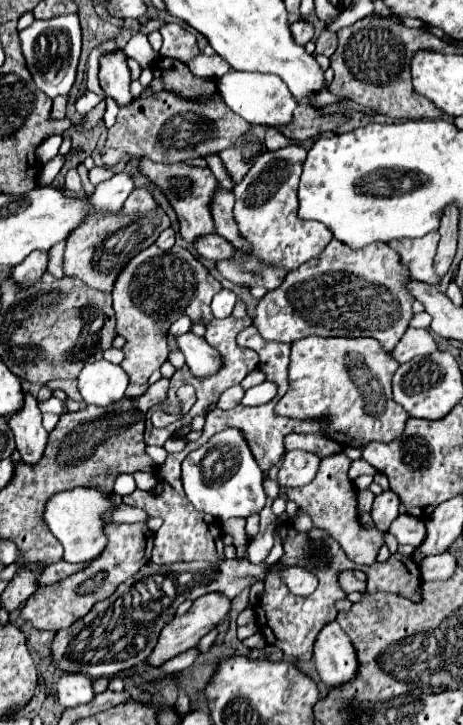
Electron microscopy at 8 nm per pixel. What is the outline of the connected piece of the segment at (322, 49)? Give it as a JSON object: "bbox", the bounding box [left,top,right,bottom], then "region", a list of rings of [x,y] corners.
{"bbox":[316,30,338,56],"region":[[[324,30],[318,40],[316,40],[316,54],[326,54],[326,56],[332,56],[338,48],[338,36],[336,32],[330,32],[330,30]]]}

